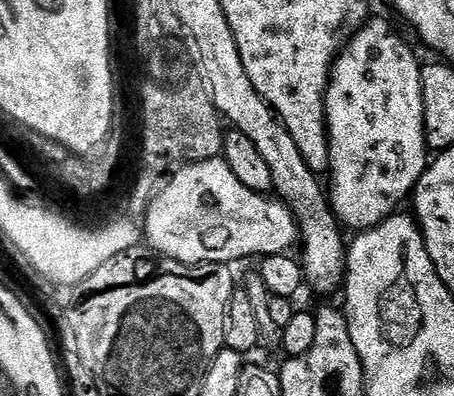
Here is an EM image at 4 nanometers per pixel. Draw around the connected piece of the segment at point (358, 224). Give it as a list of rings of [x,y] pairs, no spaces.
[[[376,17],[369,18],[335,56],[324,94],[330,145],[328,171],[332,175],[330,202],[337,220],[345,228],[353,227],[353,232],[369,231],[397,214],[400,202],[411,196],[428,168],[430,152],[424,132],[421,66],[411,45],[386,20]]]

